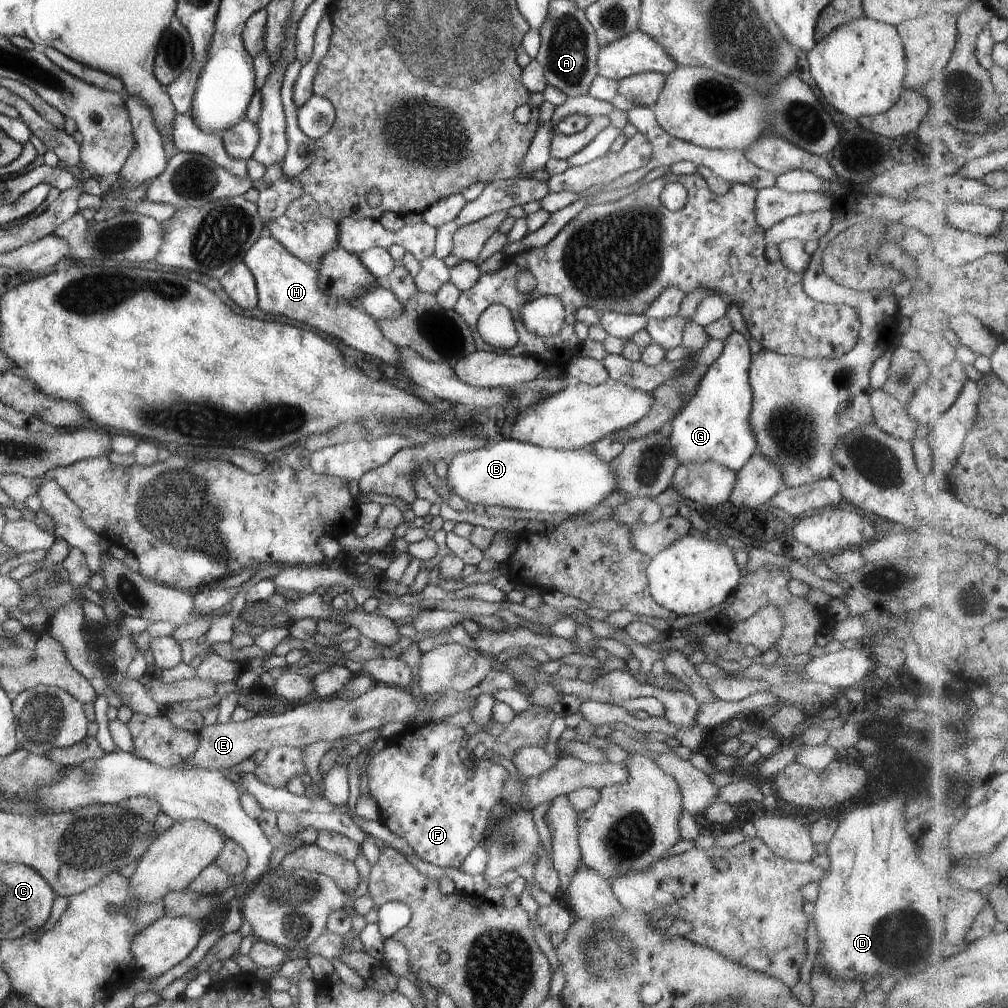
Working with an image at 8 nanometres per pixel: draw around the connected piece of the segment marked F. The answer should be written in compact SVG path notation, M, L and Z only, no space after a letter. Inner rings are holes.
M443 721L406 726L400 734L388 738L387 744L365 765L368 792L376 800L380 823L405 840L418 858L434 866L459 868L469 851L481 844L489 829L489 811L499 801L508 774L501 764L492 763L484 755L467 762L463 756L466 737L463 728Z

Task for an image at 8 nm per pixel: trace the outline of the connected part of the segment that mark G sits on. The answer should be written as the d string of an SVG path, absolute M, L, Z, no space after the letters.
M733 331L723 341L721 354L700 373L695 394L671 420L669 446L679 460L687 462L715 462L737 472L754 453L755 432L749 424L751 388L749 388L750 348L746 337Z

